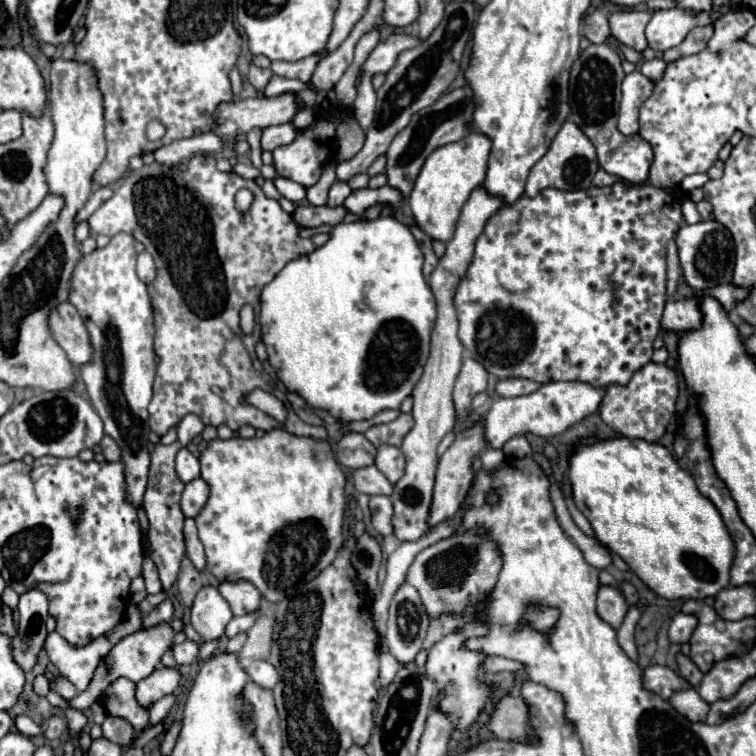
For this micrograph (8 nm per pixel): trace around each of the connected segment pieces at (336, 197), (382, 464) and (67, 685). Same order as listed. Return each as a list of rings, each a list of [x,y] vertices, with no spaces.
[[[334,182],[328,196],[328,206],[340,206],[350,196],[350,186],[346,182]]]
[[[380,446],[378,456],[376,456],[376,466],[380,472],[384,472],[384,476],[394,486],[404,476],[406,458],[404,458],[402,450],[396,446]]]
[[[58,678],[52,688],[54,688],[64,700],[72,700],[72,698],[78,694],[78,690],[76,690],[76,688],[72,686],[72,682],[68,682],[66,678]]]

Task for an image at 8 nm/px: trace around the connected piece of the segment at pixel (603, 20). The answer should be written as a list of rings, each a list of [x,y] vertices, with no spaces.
[[[594,10],[588,16],[584,16],[582,20],[582,34],[594,42],[594,44],[602,44],[610,38],[610,24],[608,24],[608,16],[602,10]]]

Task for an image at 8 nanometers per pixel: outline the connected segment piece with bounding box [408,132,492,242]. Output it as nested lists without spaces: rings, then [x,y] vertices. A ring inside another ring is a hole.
[[[470,132],[466,138],[454,144],[446,144],[432,152],[414,184],[414,190],[408,198],[410,210],[418,222],[418,226],[434,240],[448,242],[454,234],[456,220],[464,202],[468,200],[470,192],[480,186],[486,178],[488,168],[488,154],[492,148],[492,140],[482,132]]]

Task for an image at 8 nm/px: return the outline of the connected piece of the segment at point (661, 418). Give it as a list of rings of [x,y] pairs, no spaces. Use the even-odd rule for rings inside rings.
[[[648,362],[630,378],[628,384],[608,386],[600,406],[600,414],[602,420],[622,436],[642,438],[646,442],[658,442],[666,432],[670,418],[676,412],[676,396],[678,396],[676,372],[666,364]]]

